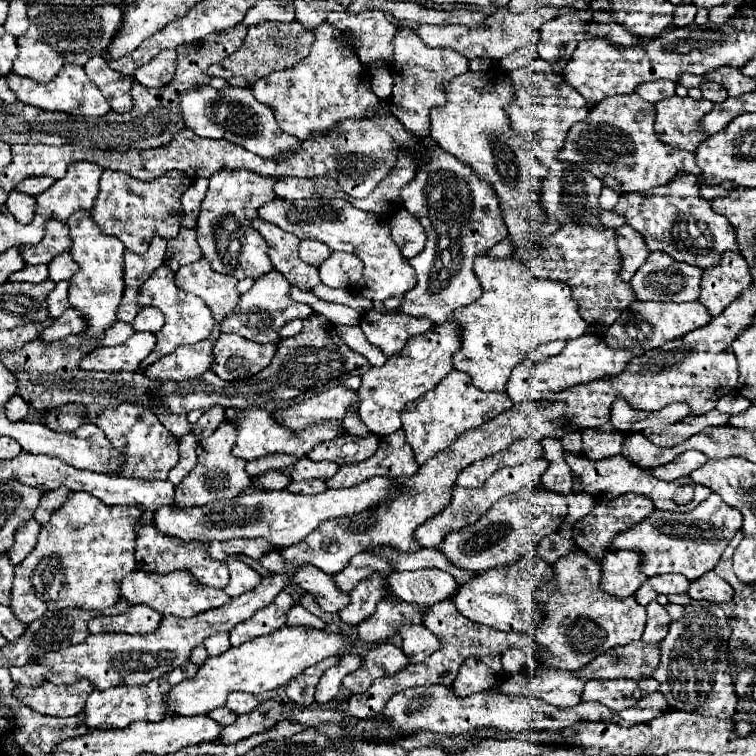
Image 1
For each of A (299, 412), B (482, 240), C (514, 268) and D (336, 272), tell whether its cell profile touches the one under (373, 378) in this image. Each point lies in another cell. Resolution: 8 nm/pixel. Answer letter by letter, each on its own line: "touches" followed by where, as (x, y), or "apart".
A: touches (358, 401)
B: touches (441, 324)
C: touches (460, 340)
D: apart

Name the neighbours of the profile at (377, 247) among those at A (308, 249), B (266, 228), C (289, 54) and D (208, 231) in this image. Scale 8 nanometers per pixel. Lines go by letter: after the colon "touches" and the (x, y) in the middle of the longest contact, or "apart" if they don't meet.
A: touches (319, 241)
B: touches (280, 227)
C: apart
D: touches (262, 205)

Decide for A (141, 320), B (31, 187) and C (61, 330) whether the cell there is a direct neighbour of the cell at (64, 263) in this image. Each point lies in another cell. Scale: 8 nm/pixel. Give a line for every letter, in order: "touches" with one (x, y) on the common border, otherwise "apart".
A: apart
B: apart
C: apart

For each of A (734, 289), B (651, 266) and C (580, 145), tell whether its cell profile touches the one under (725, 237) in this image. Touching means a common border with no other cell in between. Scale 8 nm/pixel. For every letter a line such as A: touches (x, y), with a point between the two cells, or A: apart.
A: touches (720, 258)
B: touches (676, 259)
C: touches (663, 184)

